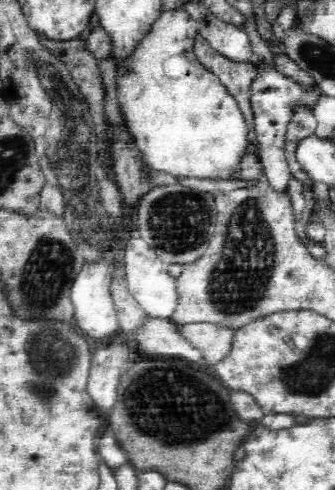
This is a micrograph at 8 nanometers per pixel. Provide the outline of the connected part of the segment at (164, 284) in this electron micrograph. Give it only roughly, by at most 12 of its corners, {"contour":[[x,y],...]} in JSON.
{"contour":[[139,235],[125,246],[130,294],[150,318],[177,309],[176,280]]}

